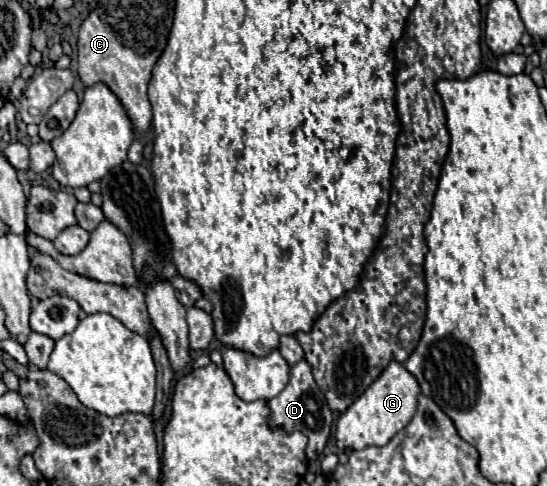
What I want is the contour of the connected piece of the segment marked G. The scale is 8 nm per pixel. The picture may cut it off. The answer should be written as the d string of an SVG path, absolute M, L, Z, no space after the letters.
M390 361L390 365L380 373L380 377L340 415L336 423L336 445L340 449L364 449L370 445L382 447L386 445L398 431L402 431L416 409L416 399L420 395L420 385L410 371L398 363Z

